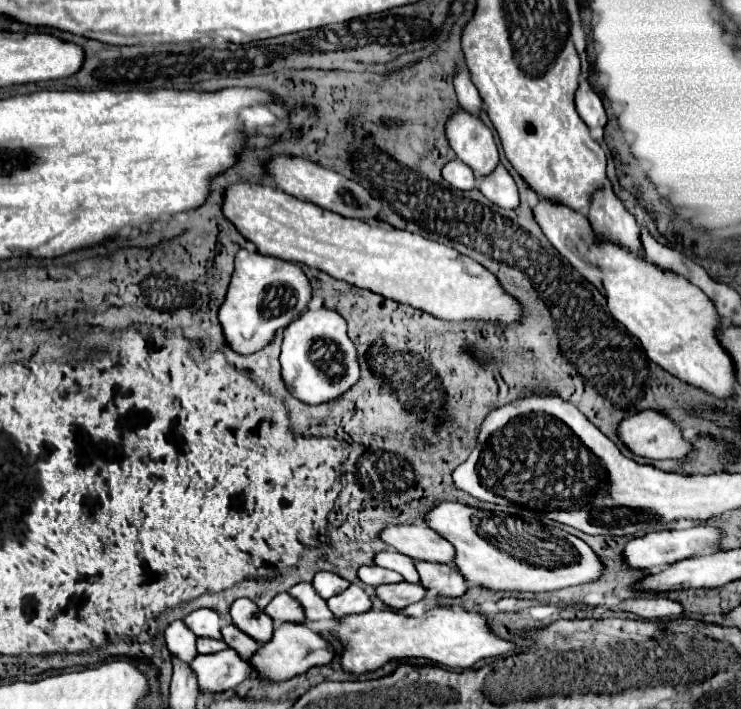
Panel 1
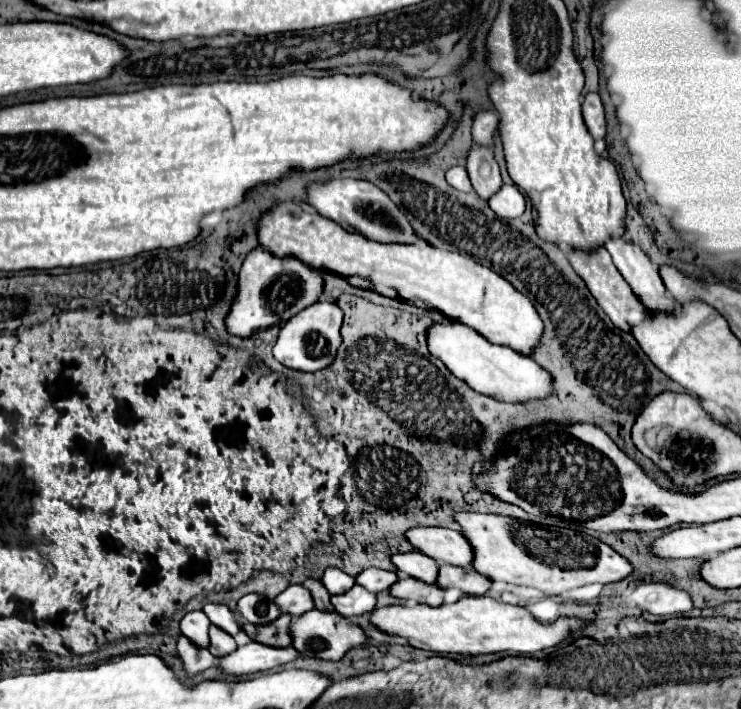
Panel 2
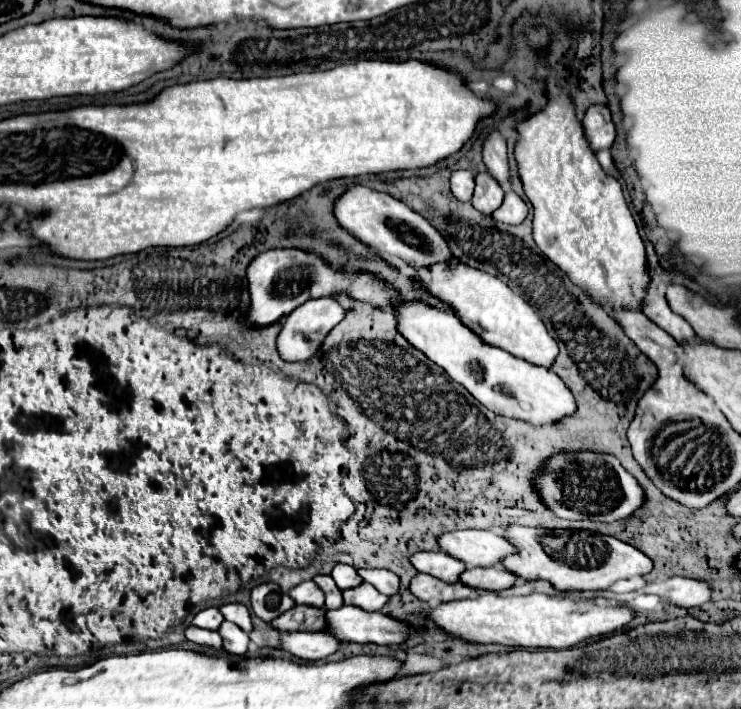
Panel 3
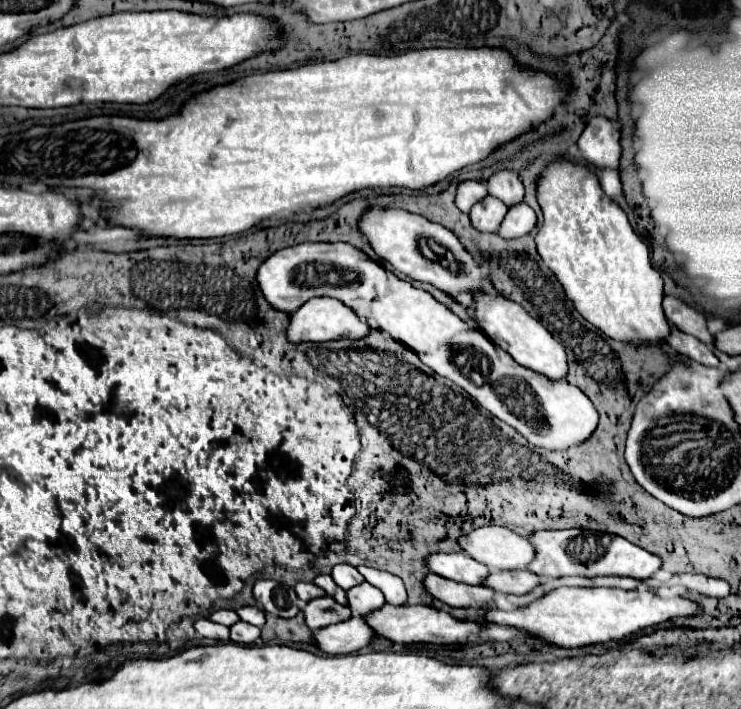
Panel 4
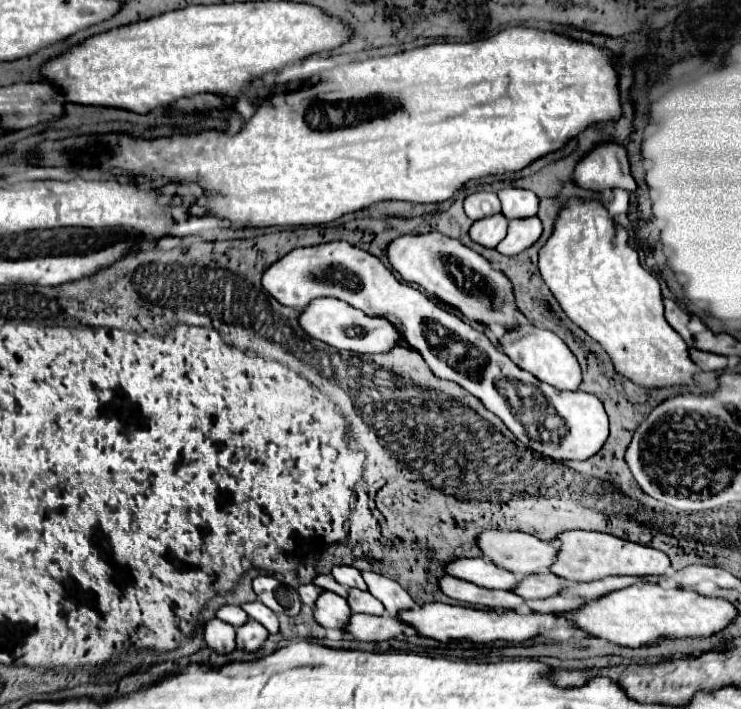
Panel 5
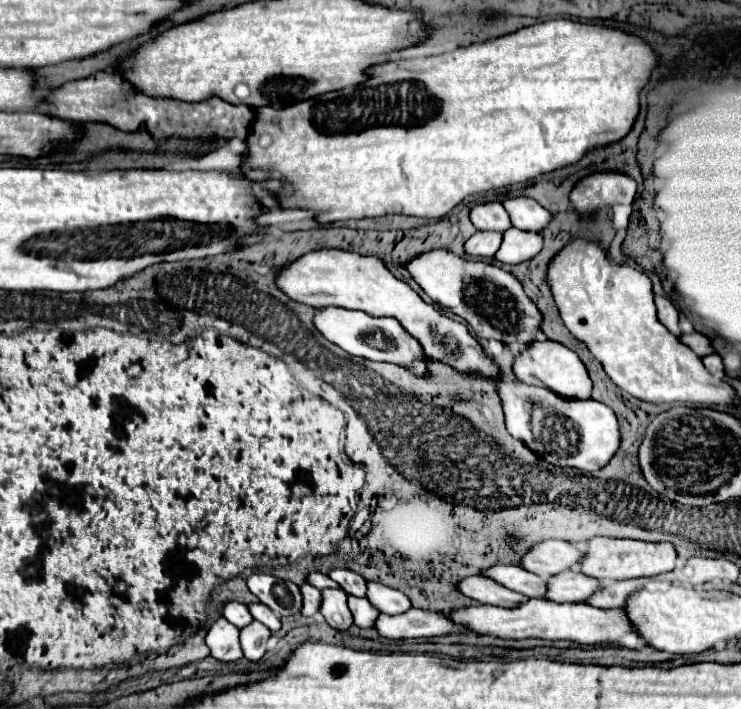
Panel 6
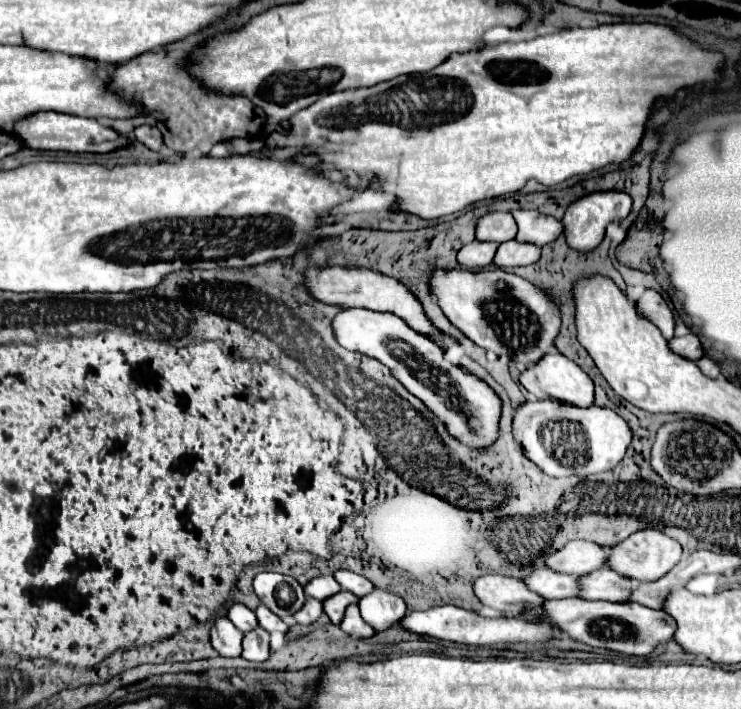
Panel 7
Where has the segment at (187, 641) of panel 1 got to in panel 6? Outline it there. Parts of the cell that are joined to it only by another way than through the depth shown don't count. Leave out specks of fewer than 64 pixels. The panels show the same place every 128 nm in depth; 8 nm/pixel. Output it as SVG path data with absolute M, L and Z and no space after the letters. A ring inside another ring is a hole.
M226 602L222 608L222 616L232 622L236 628L244 628L246 624L250 624L254 618L250 616L248 608L240 602Z

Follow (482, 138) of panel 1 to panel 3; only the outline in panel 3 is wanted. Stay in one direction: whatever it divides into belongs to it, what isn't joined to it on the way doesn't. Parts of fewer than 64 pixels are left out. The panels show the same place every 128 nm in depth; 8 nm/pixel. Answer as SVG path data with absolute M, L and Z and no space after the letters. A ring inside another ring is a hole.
M478 172L474 180L476 180L476 190L472 196L474 208L480 212L488 212L488 214L494 212L504 198L504 190L500 188L498 180L494 180L490 172Z

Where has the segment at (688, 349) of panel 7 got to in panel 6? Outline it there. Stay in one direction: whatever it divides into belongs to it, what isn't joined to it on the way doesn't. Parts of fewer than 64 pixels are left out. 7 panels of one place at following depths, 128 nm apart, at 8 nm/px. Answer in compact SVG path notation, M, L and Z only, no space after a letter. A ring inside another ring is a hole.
M700 332L684 334L684 336L680 336L680 340L682 340L684 344L688 344L700 358L702 358L702 356L708 356L708 354L714 354L714 348L712 348L712 344L710 344L710 338L704 336L704 334L700 334Z

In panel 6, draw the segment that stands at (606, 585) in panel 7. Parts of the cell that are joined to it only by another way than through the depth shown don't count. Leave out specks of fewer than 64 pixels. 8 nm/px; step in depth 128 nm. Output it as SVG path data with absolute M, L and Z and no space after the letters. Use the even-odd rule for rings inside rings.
M564 570L548 578L544 598L552 602L584 602L598 590L598 586L600 582L596 578L588 578L574 570Z

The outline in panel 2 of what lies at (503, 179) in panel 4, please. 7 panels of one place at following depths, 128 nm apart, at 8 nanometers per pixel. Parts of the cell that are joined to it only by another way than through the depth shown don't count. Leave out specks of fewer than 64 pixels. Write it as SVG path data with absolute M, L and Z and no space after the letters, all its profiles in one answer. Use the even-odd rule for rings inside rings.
M492 108L476 110L472 116L472 138L492 148L492 134L498 130L498 116Z

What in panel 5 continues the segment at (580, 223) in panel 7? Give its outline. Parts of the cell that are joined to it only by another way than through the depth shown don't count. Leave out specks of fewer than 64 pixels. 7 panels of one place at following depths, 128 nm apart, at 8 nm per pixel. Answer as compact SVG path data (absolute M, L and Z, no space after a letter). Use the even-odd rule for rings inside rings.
M618 142L596 144L588 154L580 158L574 170L574 180L588 190L600 192L606 188L636 190L636 182L630 174L626 148Z

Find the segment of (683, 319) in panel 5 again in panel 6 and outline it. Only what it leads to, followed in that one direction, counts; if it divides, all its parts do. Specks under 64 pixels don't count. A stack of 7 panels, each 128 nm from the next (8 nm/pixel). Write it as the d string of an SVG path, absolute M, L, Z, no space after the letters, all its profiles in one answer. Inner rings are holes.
M656 296L656 308L658 308L658 318L660 322L676 336L680 336L680 326L678 326L678 308L672 304L672 300L664 296Z

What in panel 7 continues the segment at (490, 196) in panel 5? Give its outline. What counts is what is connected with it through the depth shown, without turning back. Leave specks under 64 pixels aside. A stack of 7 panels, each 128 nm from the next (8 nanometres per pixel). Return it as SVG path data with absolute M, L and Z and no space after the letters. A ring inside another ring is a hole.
M488 212L476 224L476 238L482 242L504 242L516 238L516 222L510 212Z

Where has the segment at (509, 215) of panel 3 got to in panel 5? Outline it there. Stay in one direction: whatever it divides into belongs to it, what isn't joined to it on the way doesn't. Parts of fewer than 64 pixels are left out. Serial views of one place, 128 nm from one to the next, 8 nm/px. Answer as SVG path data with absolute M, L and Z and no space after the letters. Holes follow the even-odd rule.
M530 216L526 220L510 220L508 234L496 248L506 256L514 256L516 252L522 252L524 248L528 248L528 244L536 242L540 234L542 234L542 224L538 216Z

